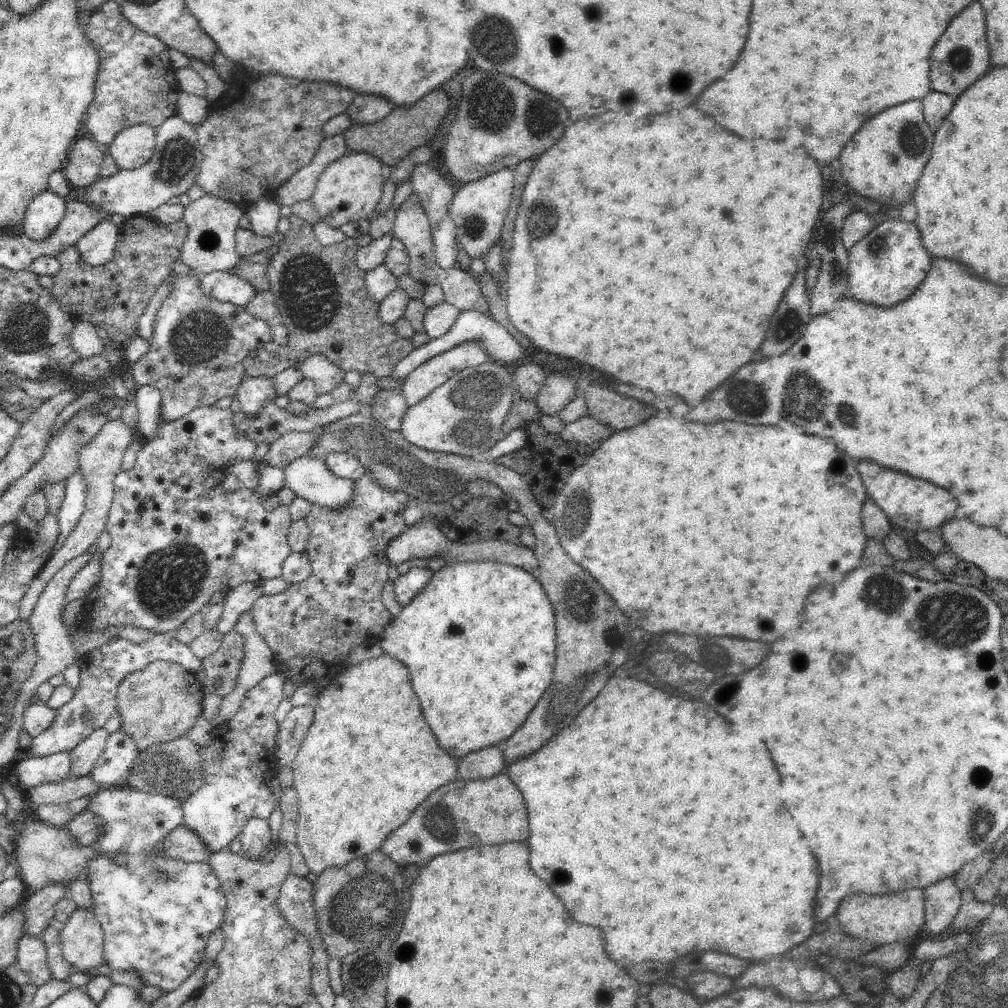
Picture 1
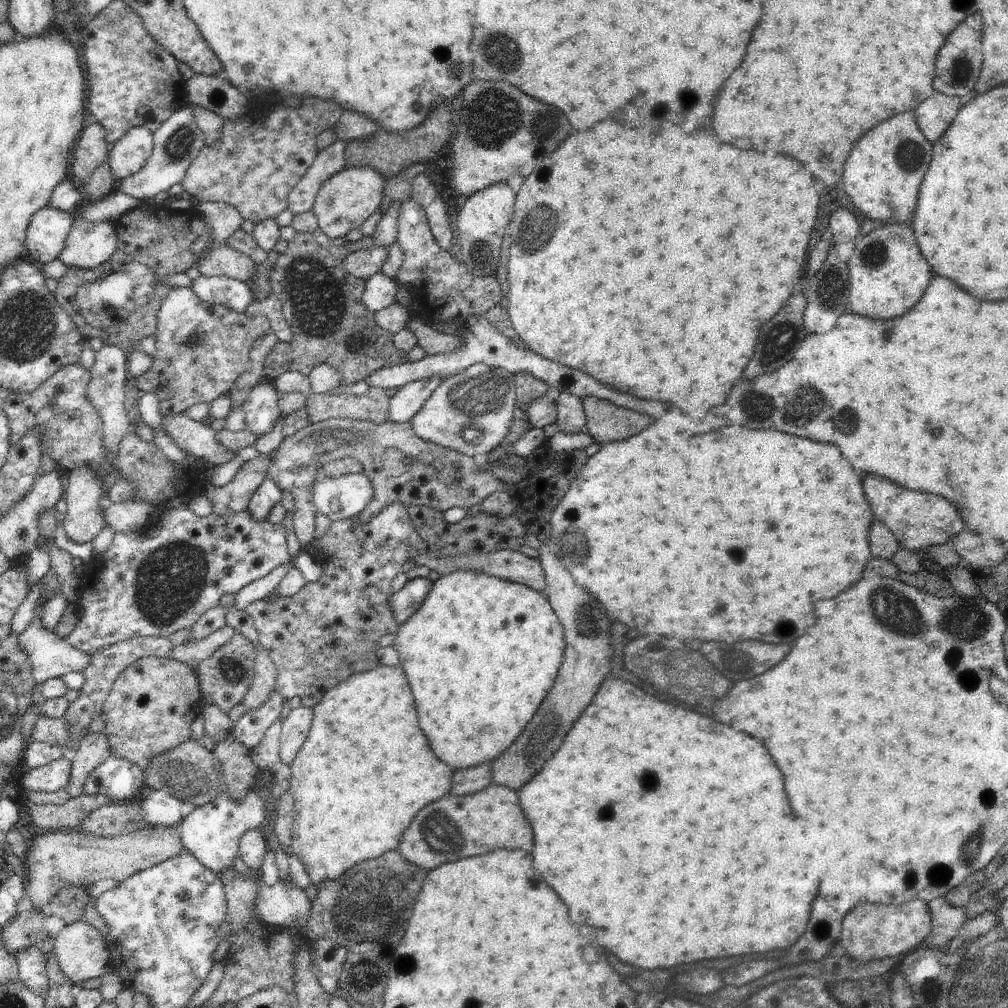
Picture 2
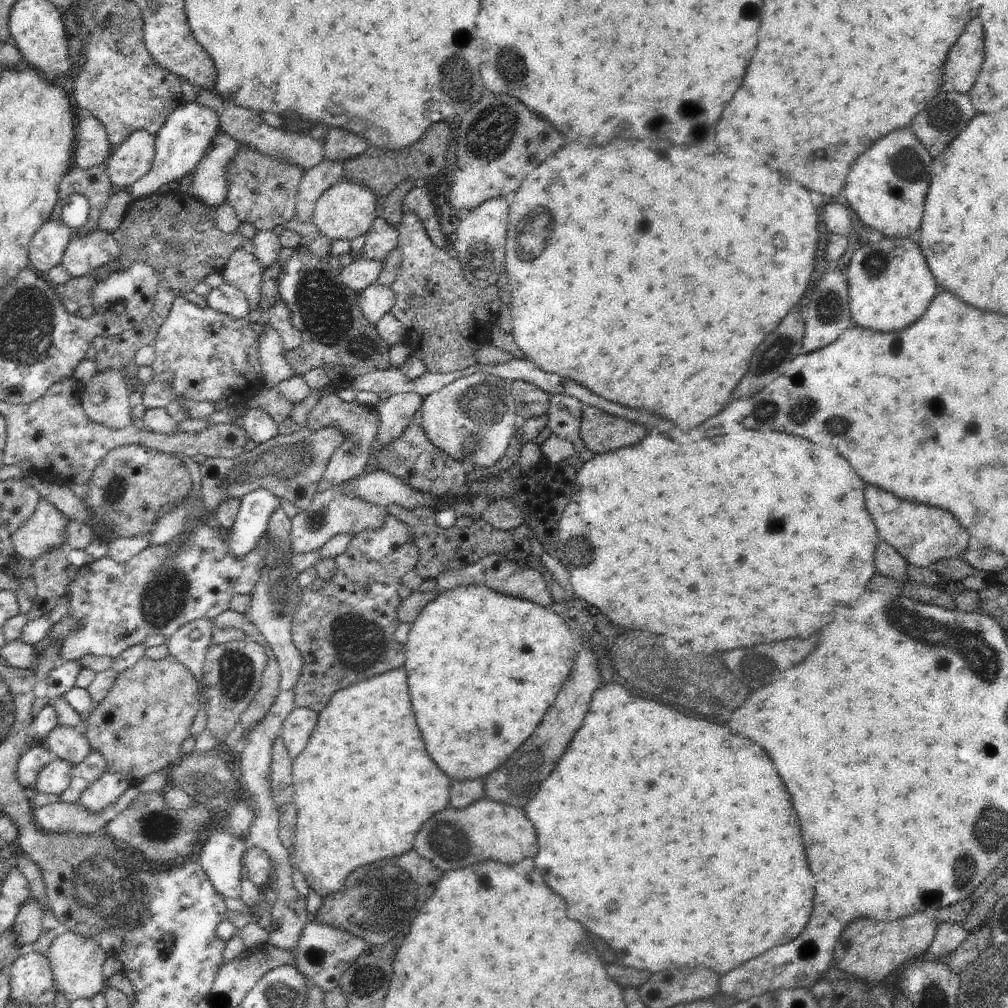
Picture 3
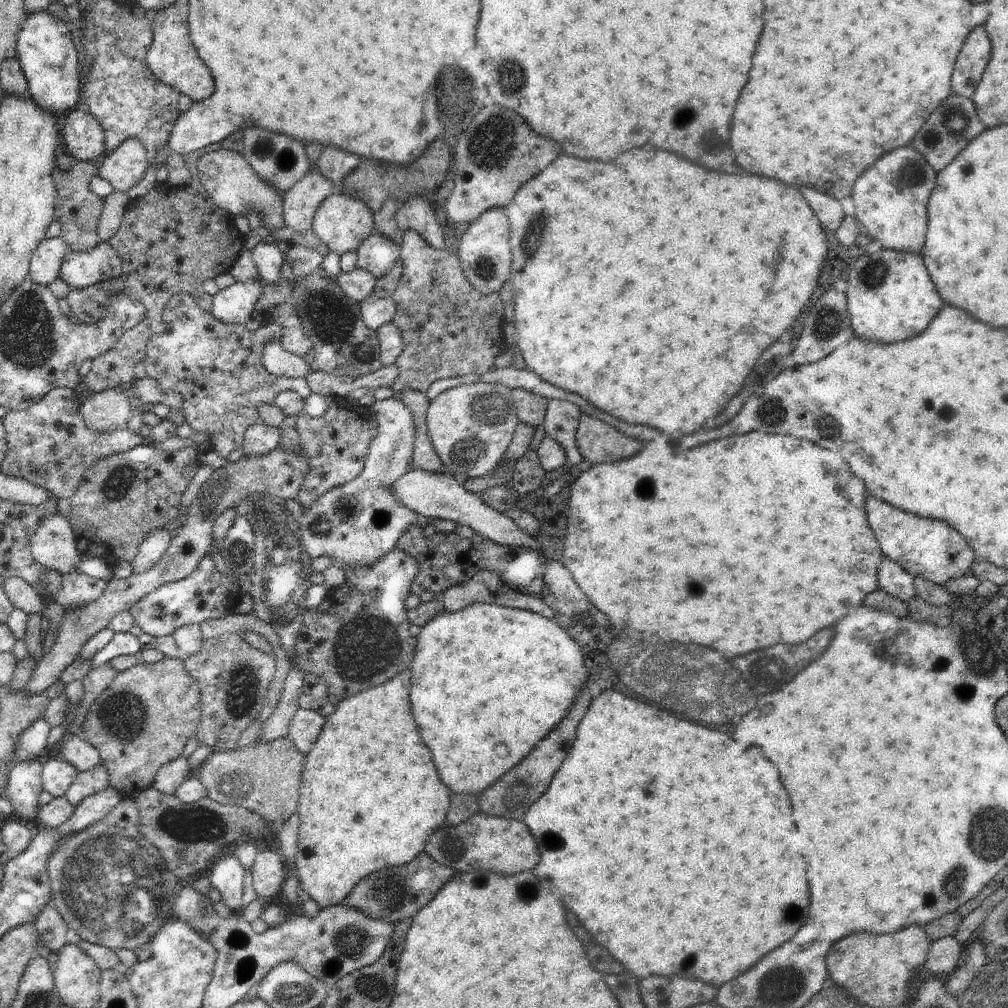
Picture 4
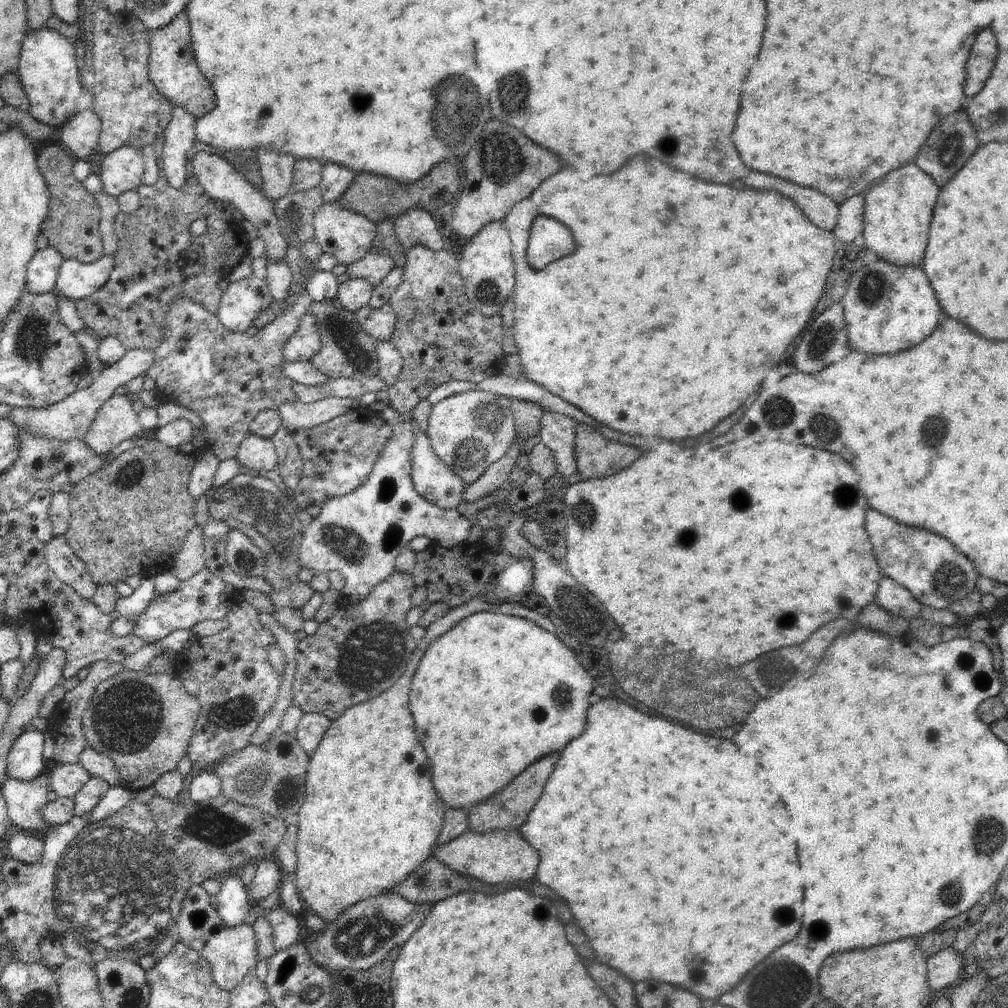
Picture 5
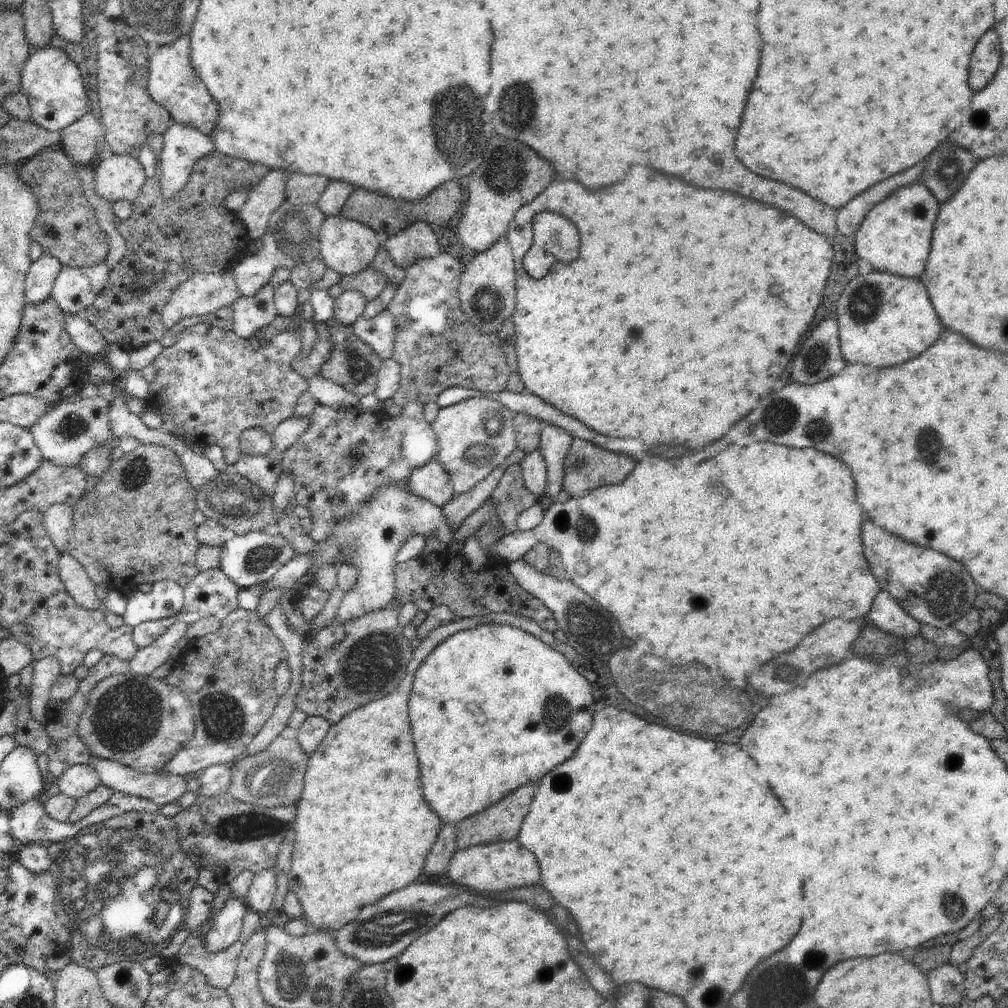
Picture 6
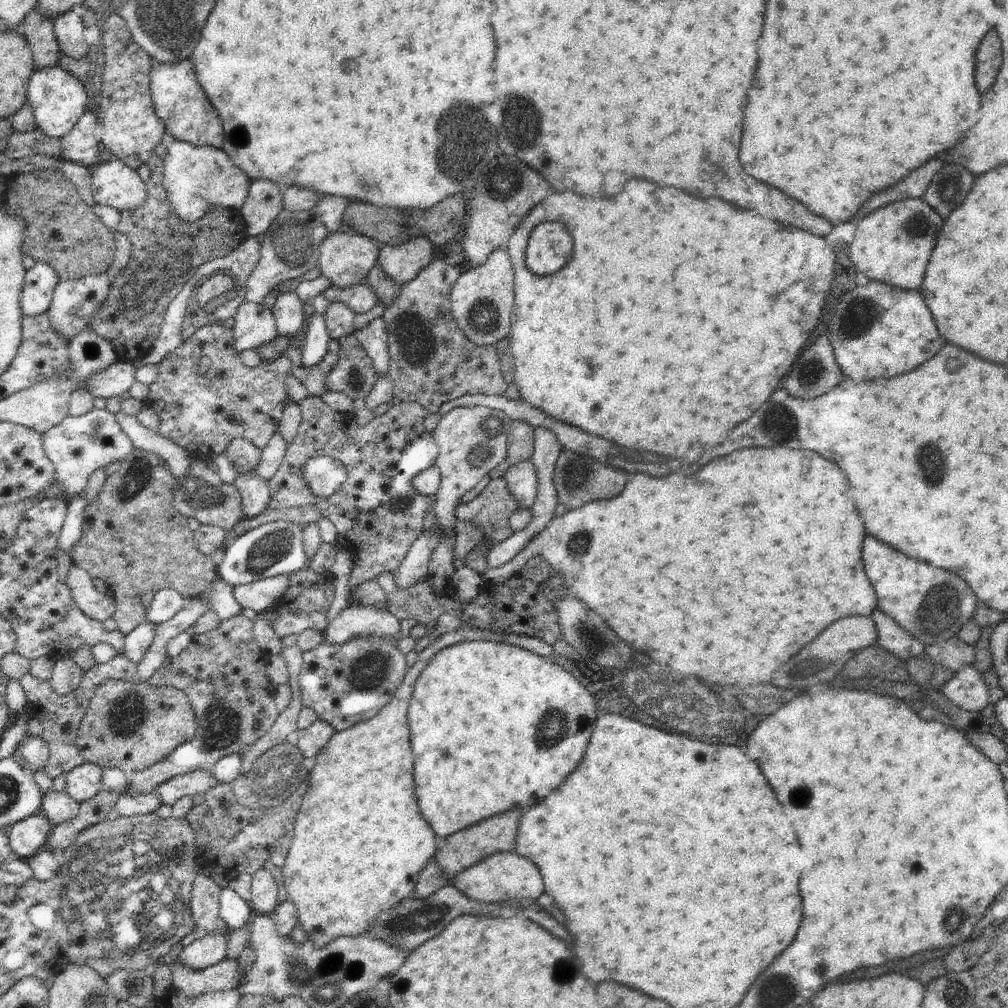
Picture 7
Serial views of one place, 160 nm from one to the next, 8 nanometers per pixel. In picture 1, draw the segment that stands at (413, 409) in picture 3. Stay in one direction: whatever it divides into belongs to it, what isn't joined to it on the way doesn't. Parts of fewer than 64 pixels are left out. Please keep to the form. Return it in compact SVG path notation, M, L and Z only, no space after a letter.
M465 342L421 364L400 385L407 410L461 370L490 360L479 343Z

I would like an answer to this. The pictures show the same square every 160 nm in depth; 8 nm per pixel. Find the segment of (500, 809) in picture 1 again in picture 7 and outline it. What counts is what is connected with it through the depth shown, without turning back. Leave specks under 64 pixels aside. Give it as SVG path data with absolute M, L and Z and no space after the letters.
M515 851L496 853L485 858L482 862L462 871L452 884L467 897L481 903L503 903L514 899L526 899L534 905L544 892L540 869L530 859L525 859Z

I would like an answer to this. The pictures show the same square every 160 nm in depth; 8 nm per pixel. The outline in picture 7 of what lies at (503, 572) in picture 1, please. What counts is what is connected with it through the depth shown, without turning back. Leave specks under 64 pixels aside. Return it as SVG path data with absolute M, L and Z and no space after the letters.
M470 641L443 648L422 671L414 687L407 719L409 737L413 752L413 775L416 782L416 796L422 818L440 838L448 838L458 831L473 827L490 817L520 809L523 813L550 796L578 768L590 737L594 732L598 710L594 696L569 672L526 649L494 641Z

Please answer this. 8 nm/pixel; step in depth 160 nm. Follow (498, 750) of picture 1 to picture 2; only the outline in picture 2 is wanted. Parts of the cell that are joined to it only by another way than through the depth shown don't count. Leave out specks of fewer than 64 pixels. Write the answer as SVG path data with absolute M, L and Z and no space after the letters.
M486 763L469 769L458 769L452 777L450 794L466 796L483 791L491 784L491 764Z

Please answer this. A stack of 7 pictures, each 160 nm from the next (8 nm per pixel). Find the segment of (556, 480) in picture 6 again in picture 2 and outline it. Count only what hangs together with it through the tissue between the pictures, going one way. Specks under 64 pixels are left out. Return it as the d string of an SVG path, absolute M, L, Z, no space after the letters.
M559 393L557 401L556 426L558 430L568 434L584 432L586 417L583 407L583 399L570 393Z

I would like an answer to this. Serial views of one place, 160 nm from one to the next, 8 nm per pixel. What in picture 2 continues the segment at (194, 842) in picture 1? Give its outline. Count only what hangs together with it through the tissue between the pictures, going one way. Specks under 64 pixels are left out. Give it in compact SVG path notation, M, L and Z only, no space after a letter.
M178 826L137 830L133 833L107 837L74 831L58 831L38 835L32 842L25 865L28 868L25 906L43 912L51 898L68 885L92 886L98 880L113 878L125 881L130 875L160 865L180 854L186 854Z

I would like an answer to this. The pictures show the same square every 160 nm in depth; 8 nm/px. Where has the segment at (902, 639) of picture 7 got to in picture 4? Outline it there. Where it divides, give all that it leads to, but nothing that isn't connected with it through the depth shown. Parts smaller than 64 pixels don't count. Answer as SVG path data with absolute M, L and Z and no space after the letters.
M883 555L877 572L877 581L879 588L886 591L886 594L908 604L917 596L914 579L897 562L891 561L886 555Z

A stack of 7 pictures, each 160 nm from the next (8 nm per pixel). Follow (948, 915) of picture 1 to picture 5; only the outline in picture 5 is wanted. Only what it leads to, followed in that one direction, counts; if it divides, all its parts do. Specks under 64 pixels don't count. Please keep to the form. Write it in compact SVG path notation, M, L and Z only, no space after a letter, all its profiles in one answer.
M952 947L942 948L927 960L927 983L931 992L956 986L965 976L964 956Z

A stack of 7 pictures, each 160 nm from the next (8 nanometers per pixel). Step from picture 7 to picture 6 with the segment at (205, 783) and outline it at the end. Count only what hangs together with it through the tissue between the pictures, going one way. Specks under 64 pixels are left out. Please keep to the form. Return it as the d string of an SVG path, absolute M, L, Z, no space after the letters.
M97 757L90 764L98 772L101 784L122 794L148 798L159 808L179 801L187 791L187 778L170 772L140 774L120 762Z

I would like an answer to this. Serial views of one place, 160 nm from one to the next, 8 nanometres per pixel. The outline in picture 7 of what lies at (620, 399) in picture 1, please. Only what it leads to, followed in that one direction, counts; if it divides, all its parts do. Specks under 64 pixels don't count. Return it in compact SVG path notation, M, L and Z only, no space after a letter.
M562 451L555 464L553 472L554 484L557 490L557 502L564 504L568 510L574 510L586 506L592 501L609 501L616 498L626 482L628 476L620 469L607 467L601 462L595 461L592 457L579 455L572 451Z

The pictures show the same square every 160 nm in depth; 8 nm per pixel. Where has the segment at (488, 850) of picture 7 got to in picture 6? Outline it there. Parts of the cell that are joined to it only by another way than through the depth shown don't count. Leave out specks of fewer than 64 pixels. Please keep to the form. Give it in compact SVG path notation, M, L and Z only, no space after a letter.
M530 782L530 784L514 790L512 794L508 794L508 796L502 798L500 802L492 804L492 806L480 812L480 814L474 814L474 816L462 820L462 822L457 825L456 830L457 849L464 850L464 848L470 848L470 846L493 844L517 839L522 822L528 815L532 800L534 800L534 796L536 796L540 783L541 782Z

